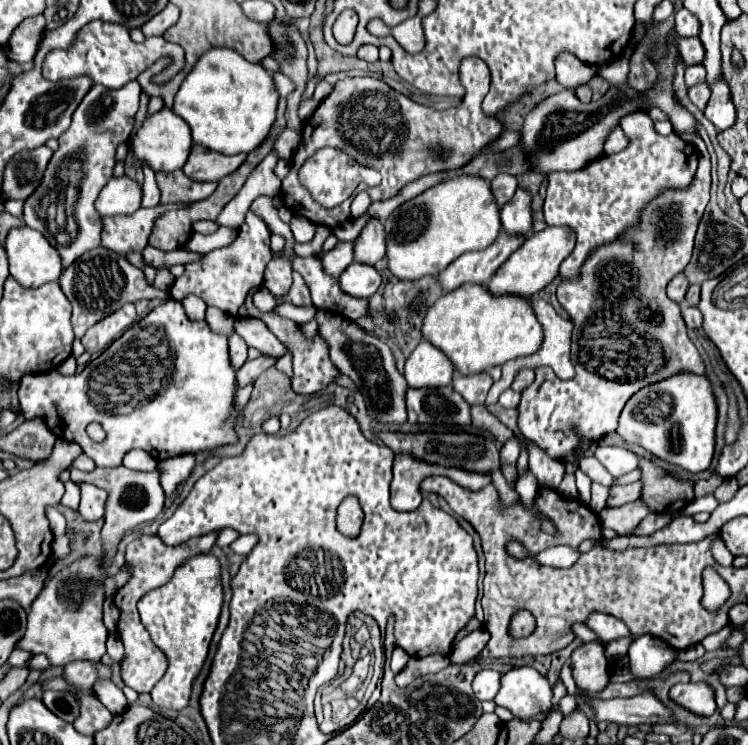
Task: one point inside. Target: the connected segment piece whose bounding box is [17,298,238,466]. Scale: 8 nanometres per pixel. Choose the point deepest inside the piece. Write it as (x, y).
(166, 386)

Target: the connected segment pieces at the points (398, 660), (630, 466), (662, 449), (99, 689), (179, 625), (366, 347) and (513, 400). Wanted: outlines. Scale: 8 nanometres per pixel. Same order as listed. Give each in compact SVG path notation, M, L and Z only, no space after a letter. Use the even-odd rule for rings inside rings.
M394 648L394 652L392 652L392 672L394 674L398 674L398 672L402 672L402 668L406 666L406 662L408 662L408 654L402 650L402 648Z
M600 446L596 450L596 458L616 478L638 468L638 456L626 448L620 448L620 446Z
M682 372L680 376L672 376L660 384L650 384L648 388L636 392L620 414L618 434L670 464L682 466L690 472L702 472L714 458L716 420L718 408L710 382L702 376Z
M99 680L94 685L94 692L112 714L120 714L128 706L125 695L111 680Z
M212 552L192 556L174 570L172 578L164 586L150 590L144 598L140 598L138 610L142 624L168 656L168 670L150 692L156 706L178 712L188 706L192 684L204 666L210 640L218 626L222 602L224 592L220 582L220 562Z
M316 310L315 320L318 322L318 334L324 336L330 344L330 360L340 368L342 374L352 378L356 388L362 392L368 402L368 414L380 422L406 422L406 404L404 404L404 388L408 386L404 376L396 368L394 354L388 344L380 338L364 332L356 322L339 314L330 314L326 310ZM370 378L372 378L372 394L370 394Z
M509 388L499 397L499 403L505 408L517 408L521 399L521 394Z

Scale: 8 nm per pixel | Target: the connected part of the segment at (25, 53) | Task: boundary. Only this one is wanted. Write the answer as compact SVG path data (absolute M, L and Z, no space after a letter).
M34 16L24 20L12 34L8 46L6 46L6 56L20 63L32 62L34 54L40 46L40 38L44 36L46 30L46 20L44 16Z

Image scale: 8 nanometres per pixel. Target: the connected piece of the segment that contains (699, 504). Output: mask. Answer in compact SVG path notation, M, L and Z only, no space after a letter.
M706 494L706 496L702 496L702 498L696 498L688 504L688 506L684 507L682 510L682 514L685 516L693 516L699 512L707 512L712 513L712 510L718 506L718 502L716 502L716 498L712 496L712 494Z

